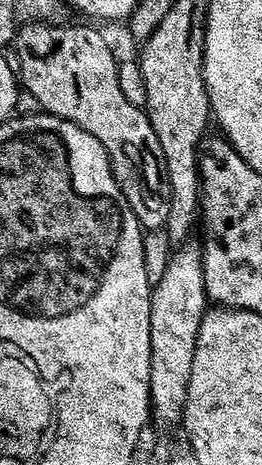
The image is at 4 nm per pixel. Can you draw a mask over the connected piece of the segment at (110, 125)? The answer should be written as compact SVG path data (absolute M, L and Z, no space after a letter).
M33 24L29 30L23 31L16 41L18 48L17 67L20 69L20 80L30 91L30 96L39 104L41 111L60 117L80 126L86 133L92 134L110 156L114 177L121 186L122 192L128 198L133 212L145 231L163 231L170 216L172 202L169 165L165 159L163 148L158 136L143 108L130 104L122 93L119 80L119 62L115 60L112 51L103 41L99 29L72 26L62 28L53 24Z

